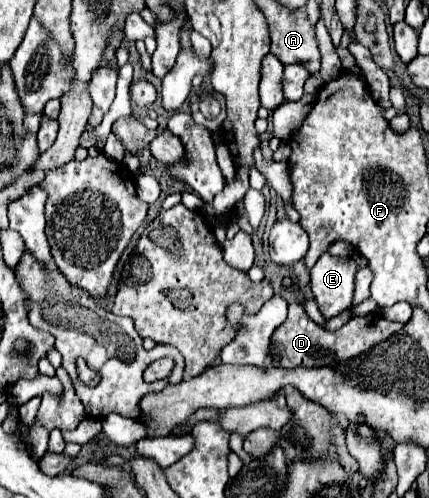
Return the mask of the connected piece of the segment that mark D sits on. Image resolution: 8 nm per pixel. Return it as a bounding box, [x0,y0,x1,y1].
[272,304,402,368]

